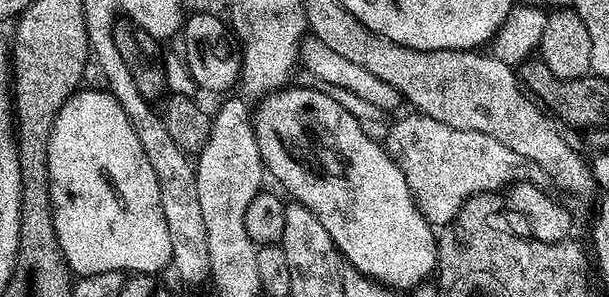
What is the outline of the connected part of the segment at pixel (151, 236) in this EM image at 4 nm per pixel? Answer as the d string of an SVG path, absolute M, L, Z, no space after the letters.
M107 89L100 91L77 90L62 105L54 121L48 146L48 196L52 199L52 216L58 245L68 263L69 272L80 277L111 275L113 273L139 273L156 275L171 264L170 229L162 217L162 197L158 197L158 177L146 161L142 145L134 134L130 117L114 101Z

